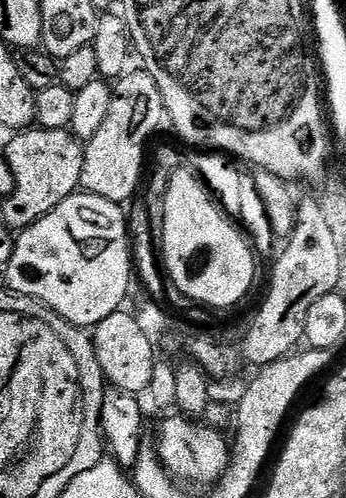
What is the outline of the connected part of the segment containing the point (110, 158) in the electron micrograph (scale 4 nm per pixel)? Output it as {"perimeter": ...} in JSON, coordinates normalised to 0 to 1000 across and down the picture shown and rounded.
{"perimeter":[[[370,143],[367,151],[329,163],[327,191],[315,205],[315,229],[303,229],[303,245],[292,245],[292,261],[280,261],[280,269],[269,269],[269,277],[249,283],[240,301],[240,339],[234,341],[228,378],[254,386],[260,394],[289,394],[347,414],[364,412],[364,402],[399,378],[405,384],[408,363],[419,353],[419,337],[413,345],[413,303],[425,297],[425,279],[457,261],[460,247],[474,247],[477,241],[471,199],[454,165],[425,143],[399,143]]]}

